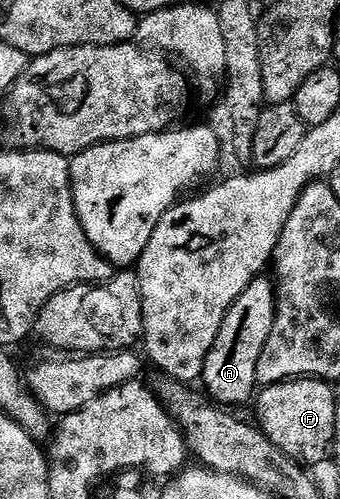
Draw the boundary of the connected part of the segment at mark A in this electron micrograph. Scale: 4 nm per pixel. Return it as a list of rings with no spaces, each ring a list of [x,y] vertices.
[[[265,275],[255,278],[247,291],[235,299],[231,311],[227,311],[227,319],[223,319],[223,327],[219,327],[219,339],[215,339],[215,347],[211,347],[205,360],[204,392],[218,406],[237,407],[233,405],[243,404],[249,396],[250,400],[258,388],[259,355],[263,355],[263,347],[267,347],[277,314],[277,290],[274,282],[267,278]]]

